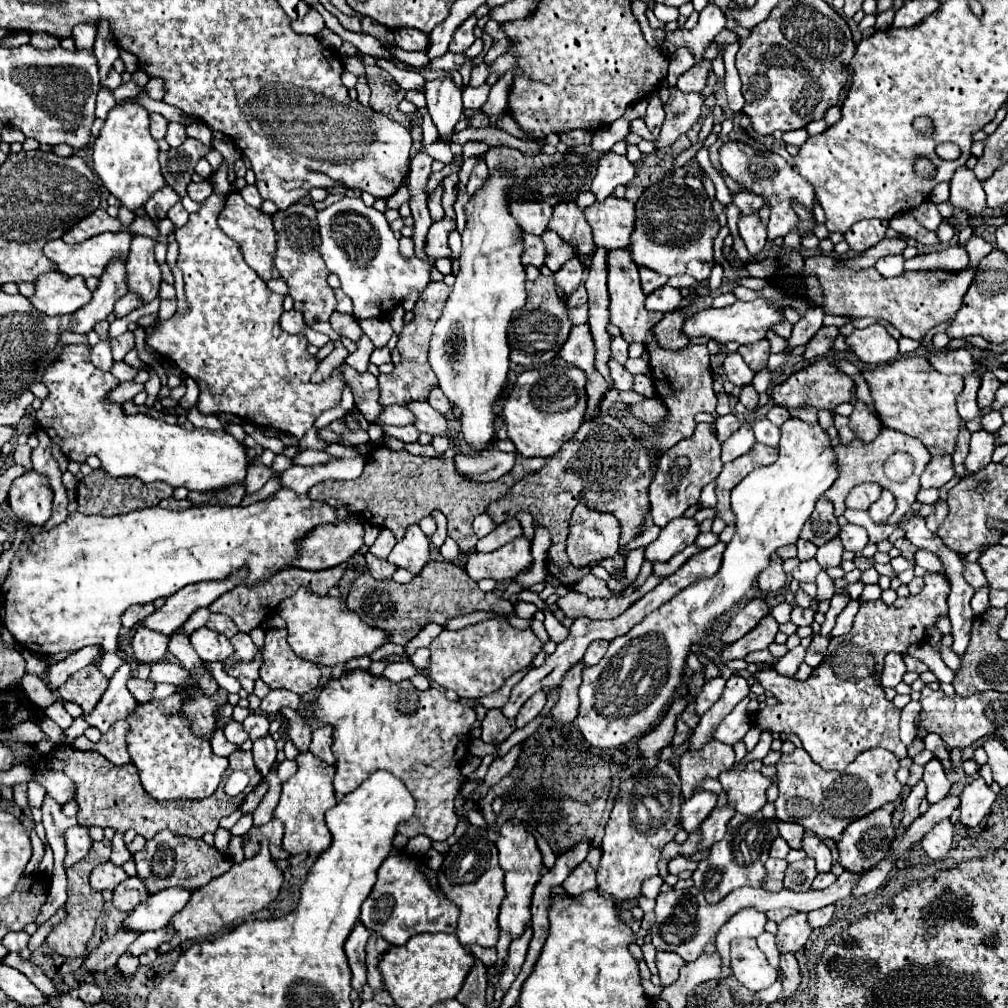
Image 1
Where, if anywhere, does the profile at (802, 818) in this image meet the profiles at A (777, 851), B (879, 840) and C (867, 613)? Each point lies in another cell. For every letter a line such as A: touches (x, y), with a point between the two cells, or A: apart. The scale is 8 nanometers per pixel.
A: apart
B: touches (857, 819)
C: touches (851, 762)

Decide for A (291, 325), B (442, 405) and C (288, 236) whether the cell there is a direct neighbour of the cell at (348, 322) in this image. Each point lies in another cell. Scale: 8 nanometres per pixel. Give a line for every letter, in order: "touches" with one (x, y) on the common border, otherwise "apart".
A: apart
B: apart
C: touches (332, 327)

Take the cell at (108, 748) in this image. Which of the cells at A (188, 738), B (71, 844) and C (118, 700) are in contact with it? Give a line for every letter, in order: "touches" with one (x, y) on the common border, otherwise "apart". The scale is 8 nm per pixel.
A: touches (125, 741)
B: apart
C: touches (112, 724)

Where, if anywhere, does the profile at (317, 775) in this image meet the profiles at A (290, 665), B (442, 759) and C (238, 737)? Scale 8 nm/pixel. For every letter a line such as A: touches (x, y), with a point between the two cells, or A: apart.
A: apart
B: touches (333, 778)
C: apart

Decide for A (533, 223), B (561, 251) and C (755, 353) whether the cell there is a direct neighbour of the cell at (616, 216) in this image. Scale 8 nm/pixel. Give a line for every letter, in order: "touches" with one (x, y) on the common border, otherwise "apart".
A: apart
B: apart
C: apart

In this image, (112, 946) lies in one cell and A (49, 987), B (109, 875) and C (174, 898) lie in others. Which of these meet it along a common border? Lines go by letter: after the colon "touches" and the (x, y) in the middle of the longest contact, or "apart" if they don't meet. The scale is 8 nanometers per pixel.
A: apart
B: apart
C: touches (130, 929)

